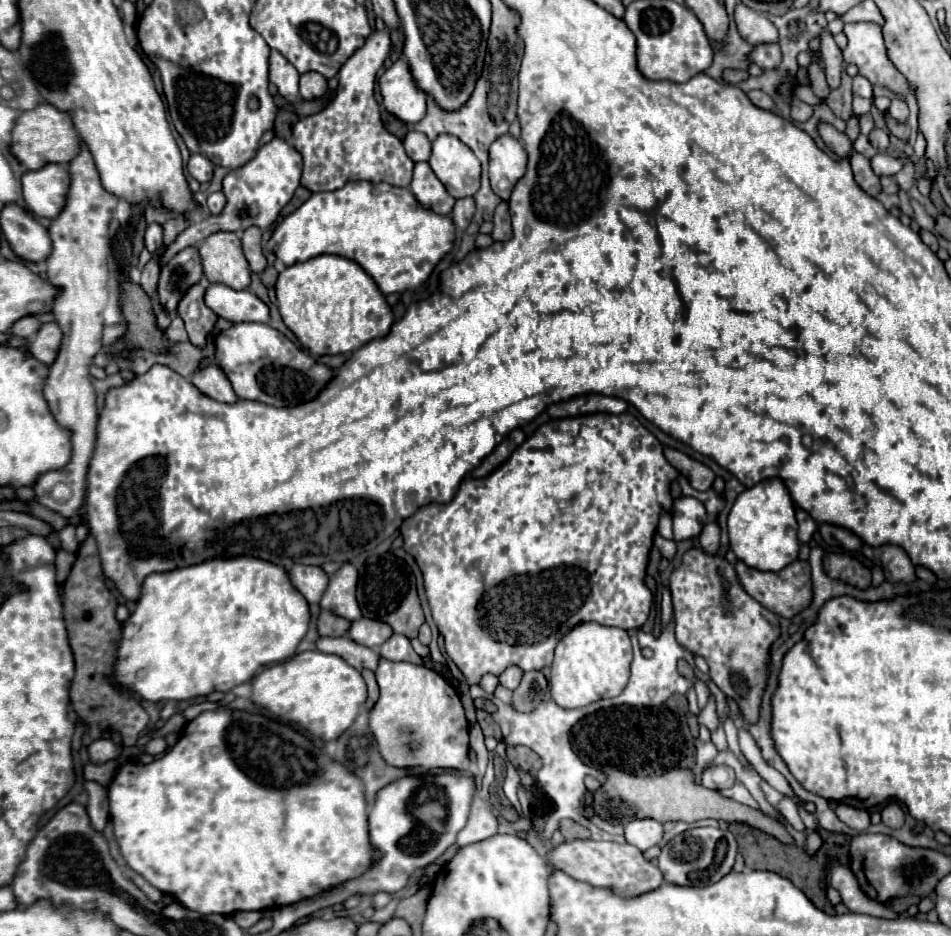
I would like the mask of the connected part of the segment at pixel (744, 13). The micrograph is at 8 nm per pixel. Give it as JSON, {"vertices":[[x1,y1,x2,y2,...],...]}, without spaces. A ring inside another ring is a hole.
{"vertices":[[738,3,734,17,736,17,736,25,742,39,746,39,752,47,762,45,762,43,778,43,778,31,768,21,766,15,752,11,744,3]]}

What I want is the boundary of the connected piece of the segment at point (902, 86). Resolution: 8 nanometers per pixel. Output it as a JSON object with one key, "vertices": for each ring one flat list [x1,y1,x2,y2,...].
{"vertices":[[848,23,848,25,844,25,844,35,848,37,848,45,842,51,846,63,856,65,860,75,866,77,872,85,890,89,894,95,900,95,900,97,912,95,912,87,908,87,908,79,904,79,904,75,900,75,900,71,896,71,896,67,892,67,892,61,888,59,888,51,884,47,884,35,880,31,880,25,876,25,876,23]]}

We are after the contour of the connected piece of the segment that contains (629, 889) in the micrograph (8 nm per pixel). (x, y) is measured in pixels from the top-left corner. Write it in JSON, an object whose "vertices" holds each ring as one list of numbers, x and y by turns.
{"vertices":[[578,839,578,841,570,841,554,847,550,859,560,871,570,875,572,879,584,881,592,887,610,889,620,897,636,897,636,895,654,891,664,881,660,869,654,863,646,861,640,849,628,843,620,845,612,841,580,841]]}

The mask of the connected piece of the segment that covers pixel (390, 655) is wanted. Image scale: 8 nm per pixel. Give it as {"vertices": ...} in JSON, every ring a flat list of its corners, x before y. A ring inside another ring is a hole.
{"vertices":[[392,635,378,653,388,661,408,661,408,663,422,663,422,659,414,653,408,637,404,635]]}

